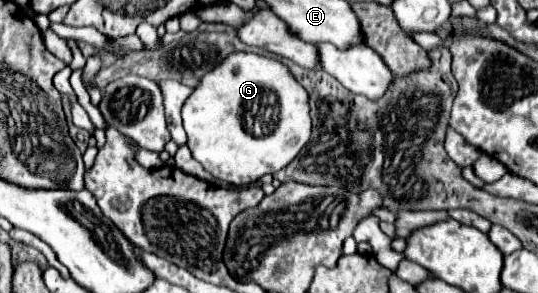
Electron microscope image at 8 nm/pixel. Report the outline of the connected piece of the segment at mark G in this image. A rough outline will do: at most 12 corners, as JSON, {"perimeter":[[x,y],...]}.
{"perimeter":[[231,53],[185,101],[193,157],[251,185],[311,137],[283,63]]}

